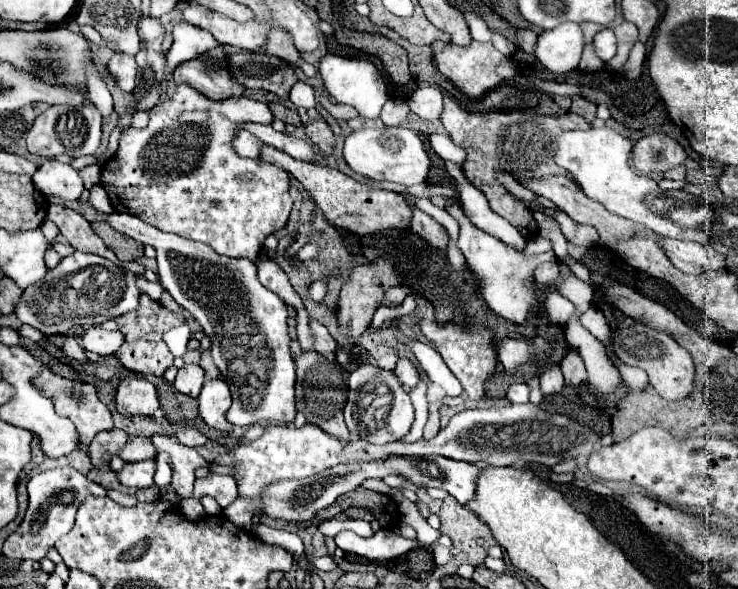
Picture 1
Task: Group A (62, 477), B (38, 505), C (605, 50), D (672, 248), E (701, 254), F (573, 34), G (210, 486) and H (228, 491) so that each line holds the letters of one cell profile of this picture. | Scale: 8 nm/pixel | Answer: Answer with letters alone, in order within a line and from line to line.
A B
C
D E
F
G H

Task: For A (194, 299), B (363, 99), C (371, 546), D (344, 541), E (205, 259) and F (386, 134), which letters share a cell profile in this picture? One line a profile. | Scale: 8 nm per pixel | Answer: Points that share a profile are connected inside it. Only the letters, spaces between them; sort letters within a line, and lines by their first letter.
A E
B
C D
F

